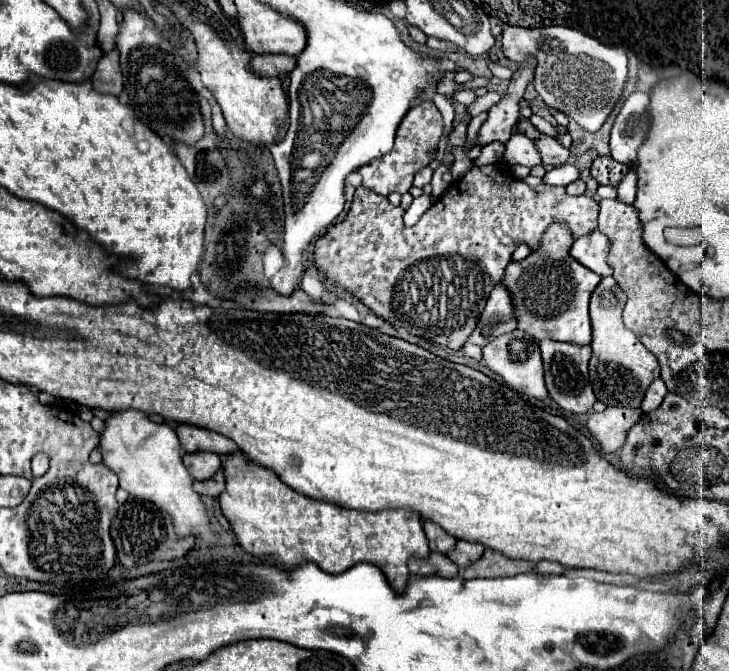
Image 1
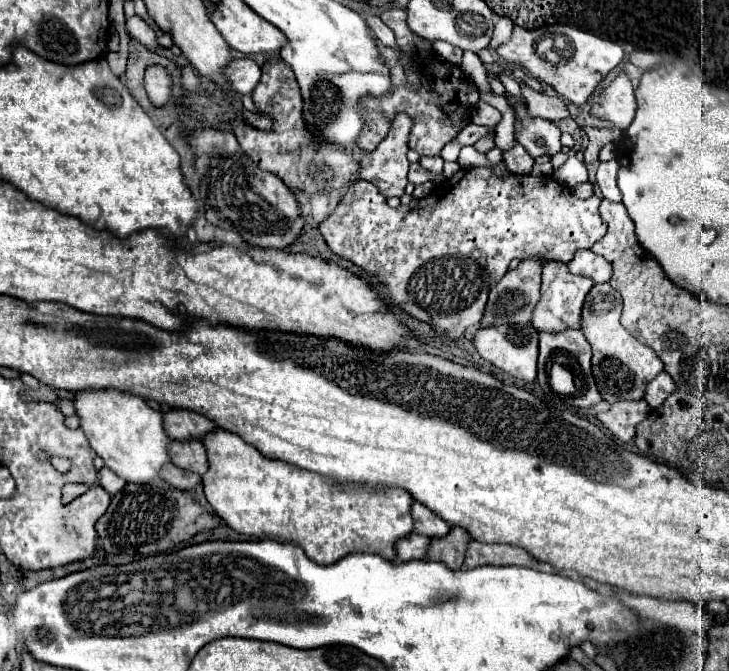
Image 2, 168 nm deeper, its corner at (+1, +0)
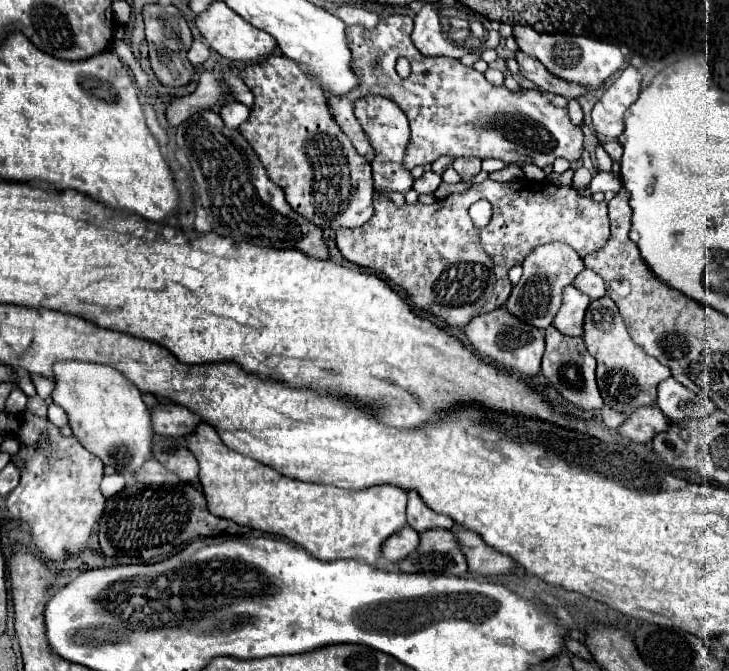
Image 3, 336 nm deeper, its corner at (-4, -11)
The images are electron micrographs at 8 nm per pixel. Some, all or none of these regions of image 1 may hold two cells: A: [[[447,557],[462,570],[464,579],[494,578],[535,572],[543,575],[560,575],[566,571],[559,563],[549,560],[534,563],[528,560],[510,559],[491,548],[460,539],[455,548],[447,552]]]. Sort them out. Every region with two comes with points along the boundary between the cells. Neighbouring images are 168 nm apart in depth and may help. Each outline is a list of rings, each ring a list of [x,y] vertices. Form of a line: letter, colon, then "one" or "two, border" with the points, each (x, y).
A: two, border (486, 548), (476, 560), (462, 570)

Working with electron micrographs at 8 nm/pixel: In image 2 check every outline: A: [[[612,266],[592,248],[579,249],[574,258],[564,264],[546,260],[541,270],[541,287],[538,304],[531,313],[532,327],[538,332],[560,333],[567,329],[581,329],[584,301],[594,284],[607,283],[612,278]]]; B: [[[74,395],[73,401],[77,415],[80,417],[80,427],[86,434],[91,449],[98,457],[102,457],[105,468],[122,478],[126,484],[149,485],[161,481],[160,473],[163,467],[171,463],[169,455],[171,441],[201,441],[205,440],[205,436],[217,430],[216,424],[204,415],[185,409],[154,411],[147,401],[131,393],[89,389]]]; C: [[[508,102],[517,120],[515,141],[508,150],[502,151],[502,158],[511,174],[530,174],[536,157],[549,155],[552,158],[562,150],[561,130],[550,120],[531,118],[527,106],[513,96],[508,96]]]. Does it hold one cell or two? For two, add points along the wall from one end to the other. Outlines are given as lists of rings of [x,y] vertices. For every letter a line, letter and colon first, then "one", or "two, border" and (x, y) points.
A: two, border (567, 264), (567, 268), (574, 274), (588, 276), (595, 283)
B: two, border (163, 411), (163, 427), (171, 440)
C: two, border (515, 140), (525, 150), (534, 159)

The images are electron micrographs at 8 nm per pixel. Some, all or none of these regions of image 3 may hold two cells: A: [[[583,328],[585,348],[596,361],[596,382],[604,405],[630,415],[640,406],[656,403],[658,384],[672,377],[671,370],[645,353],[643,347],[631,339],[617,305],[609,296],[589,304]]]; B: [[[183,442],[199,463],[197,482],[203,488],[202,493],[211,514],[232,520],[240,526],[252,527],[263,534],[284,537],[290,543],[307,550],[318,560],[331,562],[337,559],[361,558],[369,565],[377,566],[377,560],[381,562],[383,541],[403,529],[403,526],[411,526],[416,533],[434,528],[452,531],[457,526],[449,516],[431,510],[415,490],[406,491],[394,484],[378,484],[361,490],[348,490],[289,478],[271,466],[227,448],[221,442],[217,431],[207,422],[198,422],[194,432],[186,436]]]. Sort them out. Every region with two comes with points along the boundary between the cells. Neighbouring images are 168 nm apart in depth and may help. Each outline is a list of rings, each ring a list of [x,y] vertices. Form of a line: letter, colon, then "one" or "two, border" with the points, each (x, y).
A: one
B: two, border (407, 491), (405, 516), (408, 524)

